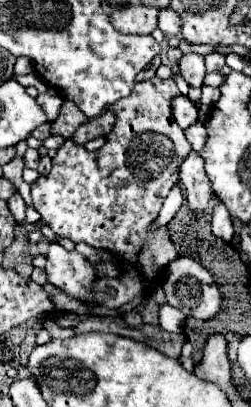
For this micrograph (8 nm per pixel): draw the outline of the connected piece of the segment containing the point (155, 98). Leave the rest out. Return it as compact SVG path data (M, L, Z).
M154 77L136 83L130 97L110 107L116 113L116 123L98 151L86 151L68 139L52 159L52 171L30 185L34 209L55 234L106 249L124 261L118 299L92 299L90 305L118 309L134 297L146 297L160 283L166 267L178 259L168 229L160 227L156 235L150 231L168 191L178 181L182 161L192 149L172 119L170 101L176 95L180 91L174 79Z

